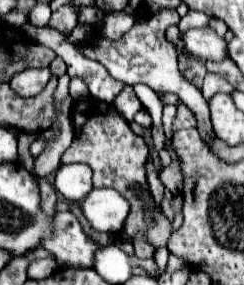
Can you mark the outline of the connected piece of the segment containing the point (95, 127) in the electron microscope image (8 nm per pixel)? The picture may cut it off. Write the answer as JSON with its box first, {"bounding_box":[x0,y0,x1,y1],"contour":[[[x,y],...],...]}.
{"bounding_box":[61,97,171,247],"contour":[[[91,97],[75,103],[73,127],[75,127],[75,139],[71,147],[63,153],[61,163],[87,163],[93,169],[95,187],[115,189],[125,199],[129,199],[131,215],[123,227],[123,231],[129,237],[135,237],[137,231],[143,231],[147,233],[147,237],[155,247],[167,245],[167,239],[171,235],[171,221],[163,215],[159,207],[155,207],[155,203],[151,203],[145,175],[145,161],[149,157],[149,149],[143,137],[135,135],[129,129],[129,123],[113,105]]]}

